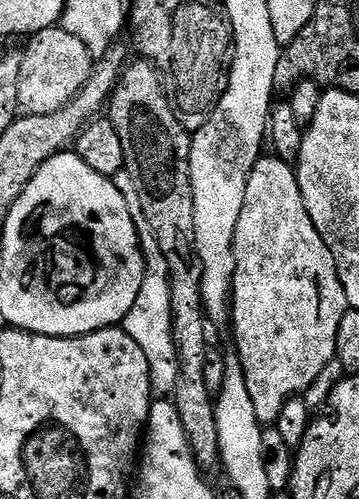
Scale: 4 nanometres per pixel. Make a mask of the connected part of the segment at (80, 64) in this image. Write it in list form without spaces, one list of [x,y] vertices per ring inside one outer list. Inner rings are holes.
[[[59,26],[35,33],[27,44],[28,49],[22,52],[22,79],[18,82],[20,107],[29,116],[56,112],[86,86],[92,77],[94,58],[83,42]]]

